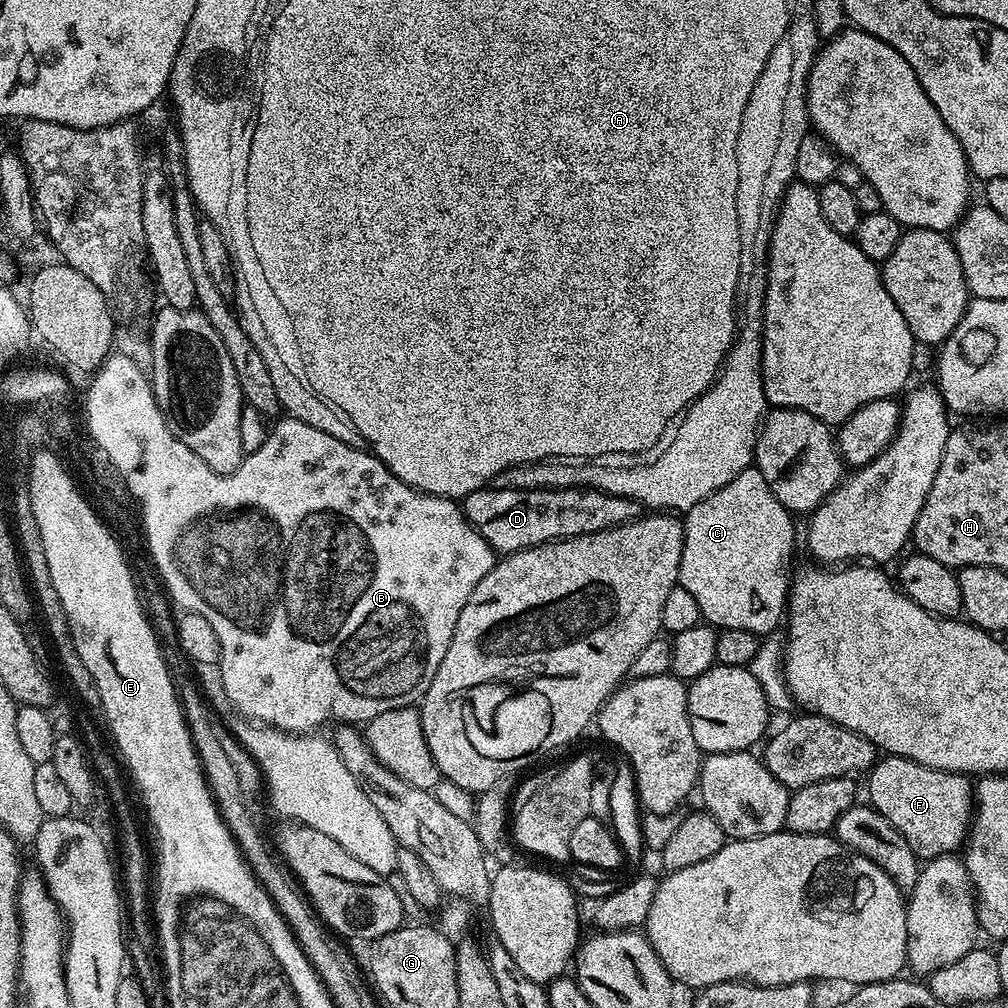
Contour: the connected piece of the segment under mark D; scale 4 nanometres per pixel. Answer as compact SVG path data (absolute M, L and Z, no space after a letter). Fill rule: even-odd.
M485 486L463 497L462 511L486 538L497 554L521 552L551 540L564 540L567 536L594 534L607 528L617 528L629 520L637 520L642 508L626 496L612 496L598 488L577 486L575 488L512 488Z

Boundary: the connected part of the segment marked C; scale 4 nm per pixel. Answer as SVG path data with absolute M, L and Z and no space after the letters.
M755 466L742 470L734 482L726 482L722 490L714 490L710 498L702 498L702 502L688 509L683 517L684 545L678 584L690 590L690 595L698 601L701 617L709 625L720 630L746 630L761 638L767 637L767 632L774 631L779 624L781 627L790 591L792 551L796 548L792 520L793 513L774 498L774 490L766 486L766 478L762 478Z

